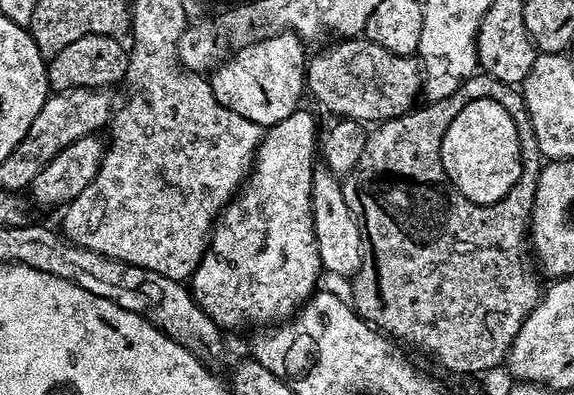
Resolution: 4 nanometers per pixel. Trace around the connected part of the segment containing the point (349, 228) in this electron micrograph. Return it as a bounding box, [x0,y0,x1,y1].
[312,164,366,280]

